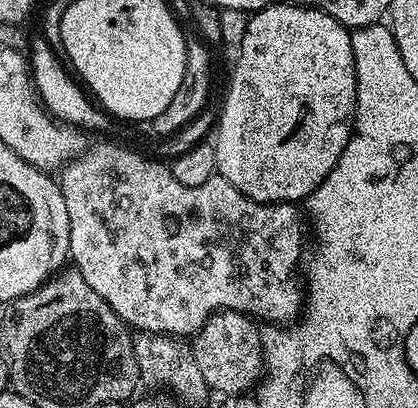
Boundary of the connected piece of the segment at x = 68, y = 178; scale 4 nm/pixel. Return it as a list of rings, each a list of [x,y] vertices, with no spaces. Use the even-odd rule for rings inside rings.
[[[100,142],[89,145],[84,153],[79,154],[74,161],[59,171],[58,181],[60,191],[66,200],[66,212],[70,216],[70,244],[68,252],[71,265],[110,304],[117,316],[133,331],[145,334],[170,334],[181,340],[195,336],[206,324],[211,314],[218,310],[237,310],[239,314],[246,314],[264,324],[292,324],[301,317],[302,307],[306,302],[306,294],[292,277],[296,274],[296,265],[300,262],[300,249],[304,246],[304,226],[300,223],[300,214],[291,202],[255,202],[248,198],[234,184],[225,178],[213,176],[204,184],[197,187],[186,187],[174,180],[171,165],[155,162],[152,158],[143,158],[124,146],[115,146],[112,142]]]

